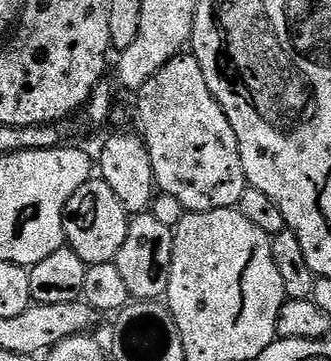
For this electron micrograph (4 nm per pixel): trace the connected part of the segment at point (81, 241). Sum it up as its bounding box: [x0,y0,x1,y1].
[65,177,130,265]

